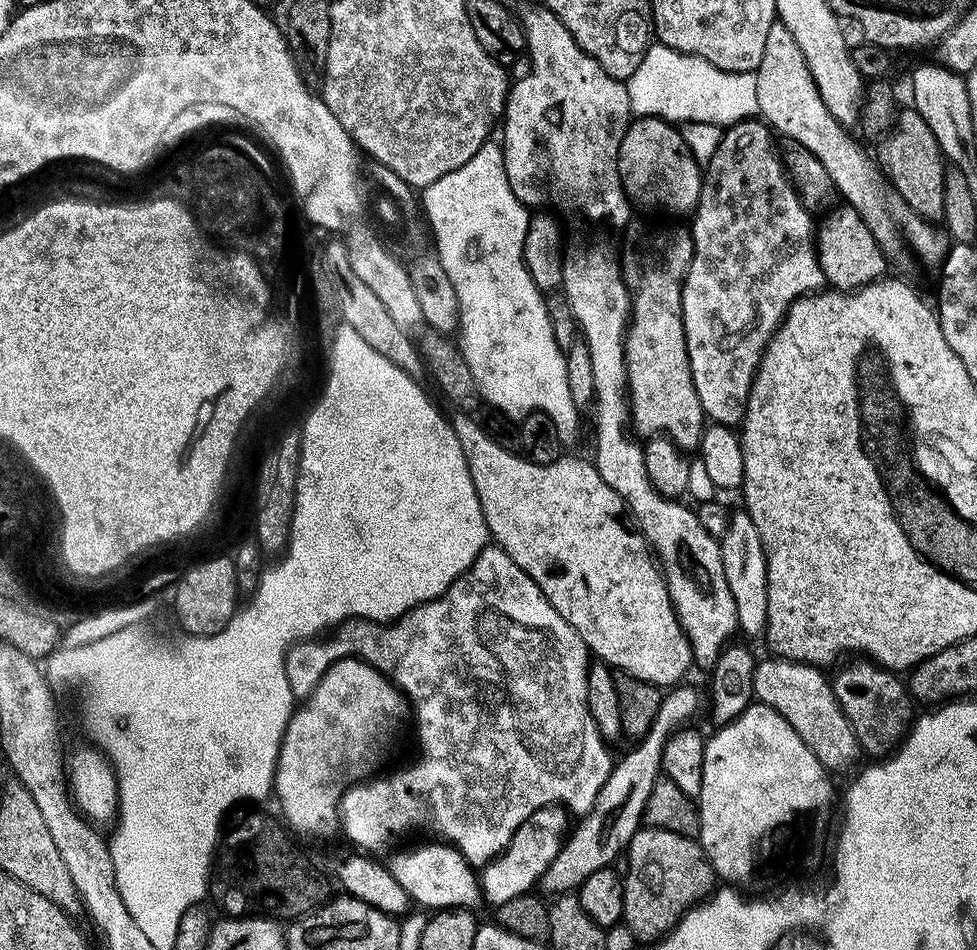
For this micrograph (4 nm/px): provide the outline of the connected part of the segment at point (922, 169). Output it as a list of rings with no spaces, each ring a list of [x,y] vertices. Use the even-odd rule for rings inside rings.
[[[912,106],[906,107],[907,109],[904,112],[901,111],[899,115],[896,116],[894,121],[894,127],[887,133],[886,136],[882,140],[879,141],[878,147],[880,147],[880,160],[879,163],[882,165],[884,163],[883,171],[886,173],[888,171],[888,176],[890,179],[892,179],[892,184],[894,187],[896,187],[896,192],[898,195],[901,196],[902,199],[905,200],[906,203],[909,204],[911,211],[915,213],[915,215],[923,216],[925,218],[940,218],[943,217],[944,214],[944,174],[946,171],[946,161],[944,159],[944,154],[941,152],[939,148],[938,142],[935,140],[934,134],[931,133],[930,127],[922,120],[921,114],[918,114],[915,109]]]

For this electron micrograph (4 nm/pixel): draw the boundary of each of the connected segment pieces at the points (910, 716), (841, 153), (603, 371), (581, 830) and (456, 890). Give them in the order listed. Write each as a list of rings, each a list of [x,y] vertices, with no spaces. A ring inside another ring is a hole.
[[[867,659],[857,660],[860,660],[857,664],[846,665],[836,678],[834,676],[832,688],[860,741],[861,749],[865,753],[869,752],[872,758],[880,758],[891,753],[907,737],[914,720],[913,705],[905,681],[899,675],[870,666]]]
[[[776,21],[772,24],[770,32],[766,38],[765,49],[762,54],[762,62],[757,68],[759,76],[756,94],[759,115],[769,124],[773,131],[784,135],[785,139],[798,142],[799,145],[805,146],[826,168],[830,178],[840,172],[840,176],[848,176],[848,172],[860,172],[860,164],[867,164],[870,158],[866,152],[856,144],[855,140],[847,133],[849,132],[842,124],[829,112],[821,98],[821,92],[810,74],[809,67],[806,66],[806,60],[802,57],[802,52],[798,44],[794,41],[794,36],[786,30],[784,24]]]
[[[528,8],[524,13],[519,13],[518,21],[524,30],[526,57],[532,63],[532,69],[517,84],[515,81],[509,87],[508,100],[504,103],[502,147],[506,178],[510,183],[510,190],[525,207],[546,208],[542,206],[550,205],[560,210],[571,224],[572,244],[563,249],[562,292],[568,297],[573,317],[582,329],[583,343],[587,344],[592,359],[596,387],[594,409],[596,408],[596,420],[600,423],[596,428],[594,463],[604,481],[624,499],[627,511],[636,515],[643,539],[658,557],[672,608],[676,611],[676,618],[692,647],[695,667],[712,670],[735,637],[732,635],[737,635],[740,627],[734,594],[730,594],[726,570],[722,566],[720,541],[703,528],[692,508],[690,510],[686,505],[680,504],[684,502],[679,499],[667,498],[654,490],[646,474],[644,449],[639,443],[636,445],[624,430],[624,423],[627,425],[630,420],[630,406],[626,401],[628,376],[624,366],[624,334],[630,319],[632,297],[629,296],[624,276],[620,273],[616,237],[632,218],[632,204],[620,182],[618,171],[622,138],[634,116],[630,96],[627,94],[628,85],[625,81],[616,80],[606,74],[606,70],[602,70],[602,66],[594,62],[594,58],[586,55],[578,42],[574,42],[570,30],[566,30],[564,23],[548,8]]]
[[[676,686],[671,689],[672,692],[663,697],[660,701],[660,709],[658,710],[658,718],[654,722],[654,726],[642,737],[640,744],[633,752],[628,752],[620,761],[615,761],[614,767],[611,769],[607,782],[602,786],[602,790],[594,798],[592,808],[588,812],[583,813],[579,817],[580,825],[576,829],[571,829],[570,835],[561,843],[558,854],[548,867],[542,873],[542,881],[544,880],[544,888],[551,894],[568,894],[573,890],[579,889],[580,883],[583,882],[590,874],[594,874],[594,870],[602,870],[609,866],[615,865],[617,862],[616,855],[623,853],[627,849],[628,844],[634,838],[634,834],[642,827],[644,819],[644,807],[646,806],[646,798],[650,798],[650,790],[654,786],[654,782],[661,775],[662,769],[662,750],[664,743],[668,741],[669,736],[681,727],[696,711],[700,708],[700,696],[696,692],[691,692],[685,686]]]
[[[448,842],[439,843],[424,844],[421,848],[400,852],[393,858],[390,871],[396,877],[398,886],[402,886],[402,890],[406,890],[408,897],[417,905],[432,908],[428,910],[468,908],[481,903],[482,893],[473,865],[465,860],[459,848]]]

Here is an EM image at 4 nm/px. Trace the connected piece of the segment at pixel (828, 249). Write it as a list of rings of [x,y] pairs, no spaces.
[[[841,203],[841,208],[833,216],[819,221],[816,233],[816,256],[820,259],[820,268],[824,271],[824,279],[833,289],[851,291],[864,284],[881,279],[888,268],[884,261],[885,249],[874,238],[870,226],[848,203]]]

